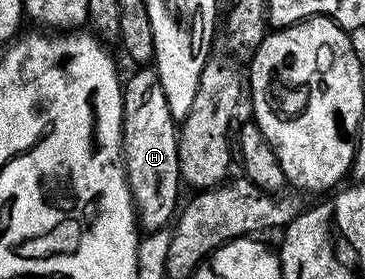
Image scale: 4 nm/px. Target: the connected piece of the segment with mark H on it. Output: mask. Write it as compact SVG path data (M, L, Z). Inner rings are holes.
M151 65L135 69L123 83L123 168L127 170L138 226L144 232L159 231L167 222L168 226L176 218L181 203L179 127L169 109L169 101L165 101L159 74Z

